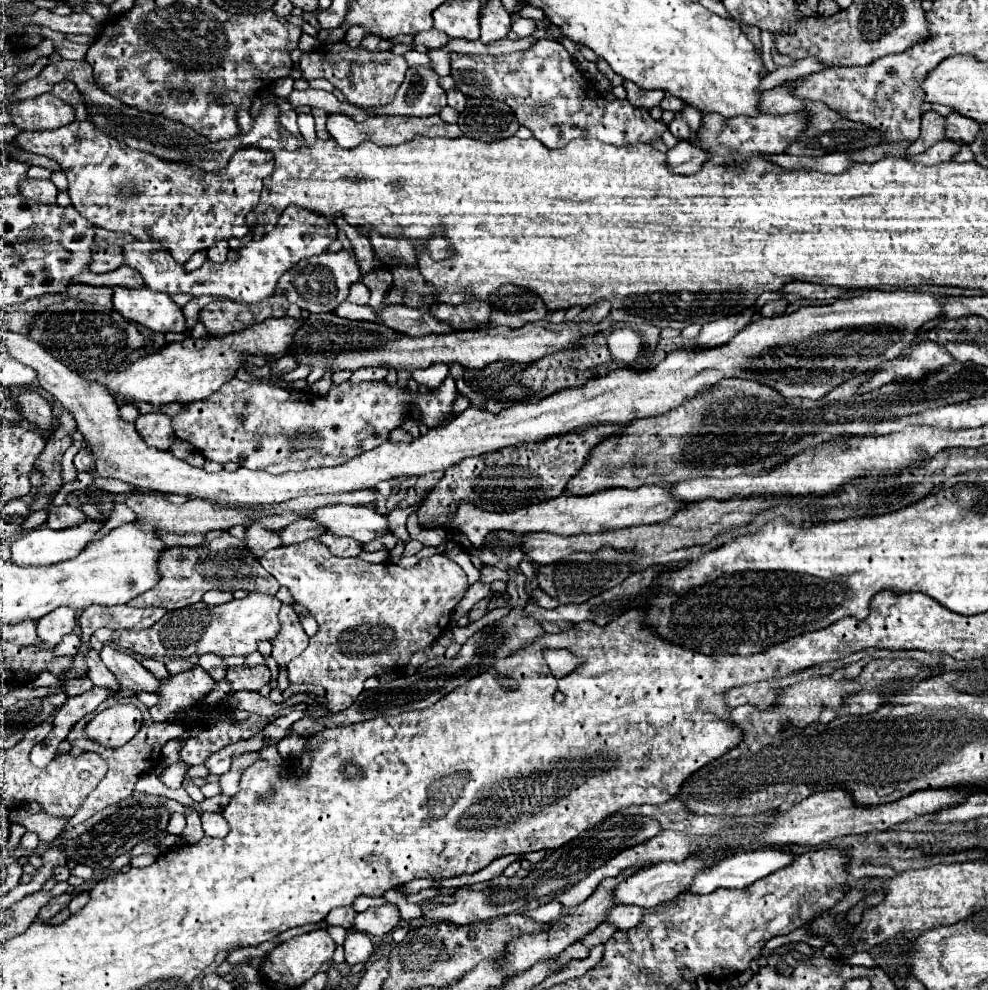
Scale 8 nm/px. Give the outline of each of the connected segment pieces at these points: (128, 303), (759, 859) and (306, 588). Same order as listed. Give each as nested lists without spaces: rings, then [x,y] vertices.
[[[114,287],[114,309],[128,321],[140,323],[152,331],[160,333],[186,333],[186,319],[182,315],[182,307],[176,305],[170,295],[142,289],[126,289]]]
[[[762,847],[762,849],[754,849],[754,851],[738,851],[738,853],[722,859],[718,865],[700,871],[694,877],[694,883],[688,889],[688,893],[706,895],[706,893],[712,893],[720,887],[748,887],[754,881],[758,881],[758,879],[762,879],[762,877],[766,877],[766,875],[770,875],[778,869],[784,869],[784,867],[792,865],[794,859],[796,859],[796,855],[792,851],[784,851],[780,847]]]
[[[304,541],[304,543],[294,543],[294,545],[284,545],[284,547],[278,547],[274,551],[268,551],[266,555],[260,557],[260,565],[284,587],[288,587],[288,591],[292,593],[292,597],[296,599],[296,603],[300,603],[302,607],[306,607],[310,611],[310,615],[318,621],[318,633],[314,637],[310,637],[310,643],[308,647],[288,663],[288,679],[290,683],[314,683],[314,685],[322,685],[326,689],[326,707],[330,713],[340,713],[344,709],[348,709],[356,697],[362,693],[362,685],[368,677],[378,677],[378,675],[384,675],[384,673],[390,673],[394,669],[402,669],[410,663],[410,657],[416,653],[416,651],[422,651],[426,647],[430,647],[438,637],[440,633],[448,627],[448,621],[450,621],[450,613],[452,609],[456,607],[456,603],[464,597],[466,589],[468,589],[468,579],[466,579],[466,573],[462,571],[460,565],[456,565],[452,559],[448,559],[446,555],[434,555],[430,559],[422,559],[416,567],[410,567],[410,569],[404,569],[402,565],[394,565],[394,563],[366,563],[362,561],[360,557],[336,557],[330,553],[330,549],[320,543],[320,541]]]

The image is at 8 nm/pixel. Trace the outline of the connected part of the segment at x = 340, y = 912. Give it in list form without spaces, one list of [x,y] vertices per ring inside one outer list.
[[[340,907],[340,909],[330,911],[326,921],[330,925],[340,925],[340,927],[350,931],[350,929],[354,929],[354,917],[356,917],[356,911],[352,907]]]

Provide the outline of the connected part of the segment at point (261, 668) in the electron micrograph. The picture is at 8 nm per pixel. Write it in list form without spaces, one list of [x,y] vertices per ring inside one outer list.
[[[266,665],[230,667],[226,679],[232,683],[234,691],[238,691],[238,689],[258,691],[262,685],[266,685],[270,681],[270,669]]]

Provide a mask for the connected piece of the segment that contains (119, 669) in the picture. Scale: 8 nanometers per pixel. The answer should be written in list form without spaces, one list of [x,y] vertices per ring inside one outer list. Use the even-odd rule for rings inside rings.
[[[104,645],[104,649],[100,651],[100,657],[106,663],[106,667],[116,675],[122,687],[136,689],[136,691],[148,691],[148,693],[158,691],[160,681],[148,669],[144,669],[132,655],[118,651],[110,645]]]

